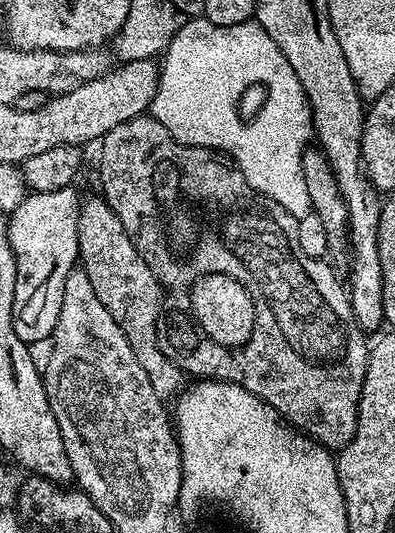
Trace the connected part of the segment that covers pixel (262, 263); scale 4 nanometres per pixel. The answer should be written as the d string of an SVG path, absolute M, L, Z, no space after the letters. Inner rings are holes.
M149 113L138 115L134 119L124 121L120 125L116 125L116 129L112 129L108 134L102 136L100 140L100 155L146 155L146 177L148 177L148 183L150 183L152 205L150 205L148 213L140 213L140 215L144 215L144 221L142 221L142 225L138 227L138 231L132 233L130 240L132 241L132 245L136 245L137 250L144 249L144 243L146 243L146 245L150 243L150 247L152 247L154 251L158 249L156 255L150 255L150 257L154 257L154 259L148 257L148 253L154 253L154 251L150 251L150 249L148 249L146 253L144 253L144 251L138 252L140 253L140 257L144 257L144 261L148 261L148 269L152 269L152 273L163 288L174 283L176 289L180 289L180 291L176 293L176 301L163 300L163 313L159 314L158 317L158 343L164 343L164 350L162 350L164 357L168 357L168 361L175 363L187 376L194 377L194 355L182 355L182 353L188 353L188 351L192 353L192 351L194 351L194 329L190 329L192 333L188 333L188 321L194 319L194 213L196 213L194 207L198 205L198 213L206 213L206 217L210 217L214 223L224 223L222 229L224 229L226 239L228 239L232 245L236 245L236 249L244 255L242 261L236 261L236 273L234 273L234 279L232 279L232 283L236 283L236 285L240 287L240 294L242 294L242 297L232 297L232 301L236 305L243 303L250 306L250 324L246 327L246 331L250 335L244 336L243 339L241 336L241 338L234 343L221 343L220 339L216 339L214 335L210 335L210 347L212 347L212 349L210 349L210 353L212 353L210 357L214 357L214 353L216 353L216 349L218 349L218 355L224 355L224 361L222 361L222 369L220 369L218 363L216 363L216 369L204 369L202 377L205 379L223 379L226 383L235 383L244 389L252 391L256 397L260 397L268 405L272 405L272 409L276 409L279 416L281 416L289 426L297 429L299 432L305 433L309 438L313 439L315 443L327 449L341 449L348 446L356 433L358 402L360 401L360 393L362 392L364 377L366 376L368 339L362 328L358 326L357 321L354 320L354 314L350 308L350 297L347 288L344 286L343 280L342 283L338 280L338 275L329 267L329 262L307 257L300 249L300 237L296 237L298 220L295 219L294 215L288 213L288 211L282 212L278 210L278 207L270 207L270 205L268 205L268 215L266 215L264 211L260 211L254 203L250 203L252 199L248 199L248 197L244 195L244 191L242 191L242 187L240 187L240 185L242 185L242 177L230 170L230 167L223 166L223 163L218 162L218 159L211 158L211 148L188 147L185 143L177 143L177 141L170 136L168 131L164 129L164 125L160 125L160 121L156 121L154 116ZM224 203L226 203L226 205L230 203L230 209L234 209L230 215L228 215L228 211L226 211L226 215L224 215L224 211L222 211L222 205L224 205ZM288 349L298 349L296 359L298 359L298 357L302 357L302 359L298 359L298 363L294 363L294 365L288 365L290 375L280 375L278 379L276 379L276 377L274 377L274 379L268 379L268 383L262 385L262 365L276 365L276 363L280 363L280 361L282 361L280 355L286 355Z

